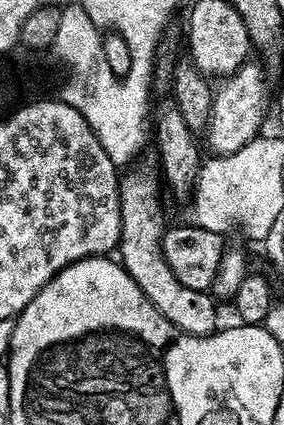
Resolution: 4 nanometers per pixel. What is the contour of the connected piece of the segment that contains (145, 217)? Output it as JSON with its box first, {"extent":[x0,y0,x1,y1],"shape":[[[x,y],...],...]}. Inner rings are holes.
{"extent":[118,167,219,336],"shape":[[[133,167],[121,177],[118,193],[120,194],[120,206],[122,207],[122,238],[120,241],[120,263],[126,269],[126,273],[134,279],[136,286],[144,290],[148,302],[172,322],[181,332],[187,332],[193,336],[209,336],[219,327],[218,308],[209,291],[197,292],[172,274],[168,262],[162,253],[162,196],[158,193],[160,188],[160,176],[157,171],[150,168]]]}

